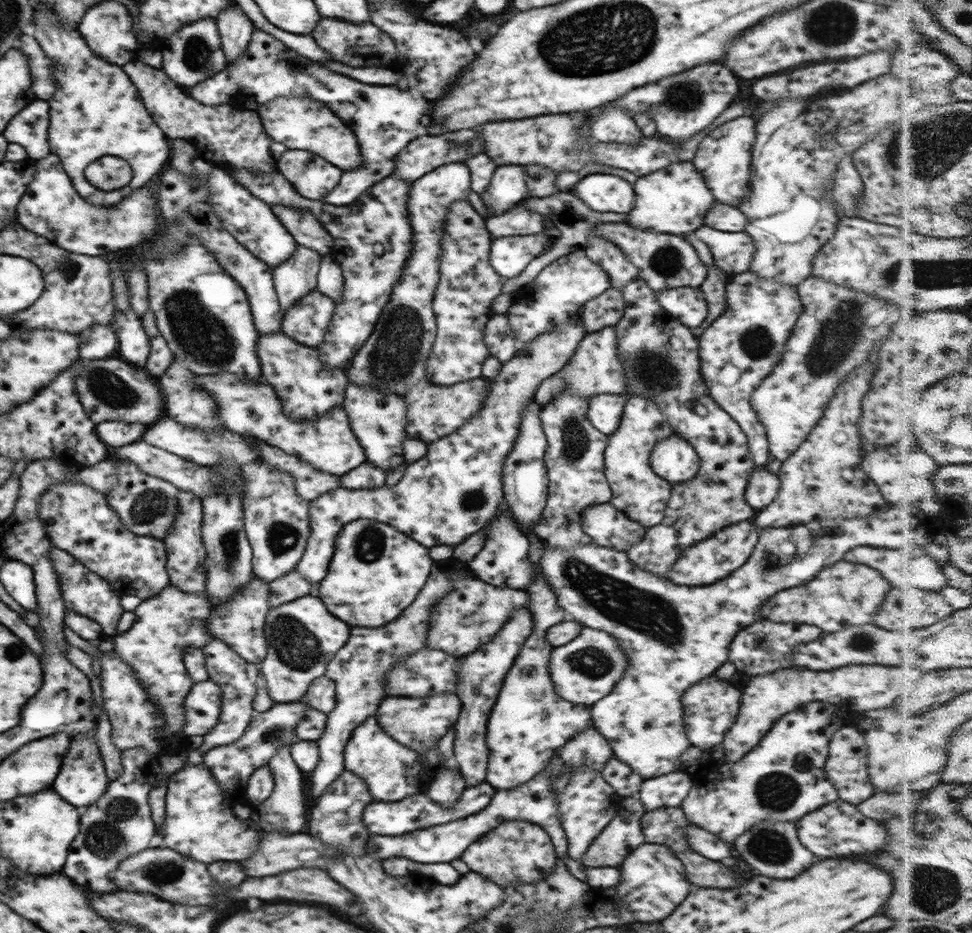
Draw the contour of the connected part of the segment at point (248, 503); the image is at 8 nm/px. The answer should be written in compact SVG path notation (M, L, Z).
M258 461L239 466L245 480L242 490L244 533L253 550L253 573L272 582L295 570L309 543L309 506L297 492L291 475Z

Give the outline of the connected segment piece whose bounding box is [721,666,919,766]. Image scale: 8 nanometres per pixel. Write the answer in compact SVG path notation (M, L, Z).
M846 666L840 670L828 670L828 672L778 670L772 674L754 676L745 685L737 717L721 742L727 756L726 766L738 762L744 754L750 752L762 740L762 737L779 718L796 710L802 704L814 701L841 704L850 701L854 703L854 710L857 710L857 714L886 708L895 701L898 695L896 692L906 693L914 687L918 674L917 671L898 670L896 667Z

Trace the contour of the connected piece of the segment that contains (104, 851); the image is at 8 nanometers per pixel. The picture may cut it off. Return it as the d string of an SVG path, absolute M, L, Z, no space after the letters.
M131 748L122 754L123 774L109 782L107 791L90 807L80 809L80 830L76 838L69 846L68 856L62 868L64 875L78 885L88 887L94 893L114 893L116 887L112 883L112 874L116 874L116 867L125 858L146 850L150 839L157 833L154 820L150 816L148 805L148 793L152 786L156 786L157 780L162 776L159 755L148 752L143 748Z

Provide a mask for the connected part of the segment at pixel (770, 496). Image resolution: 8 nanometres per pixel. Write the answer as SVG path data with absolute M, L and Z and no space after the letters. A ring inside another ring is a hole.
M762 467L752 472L744 492L746 502L755 510L768 506L778 494L781 482L779 477Z

